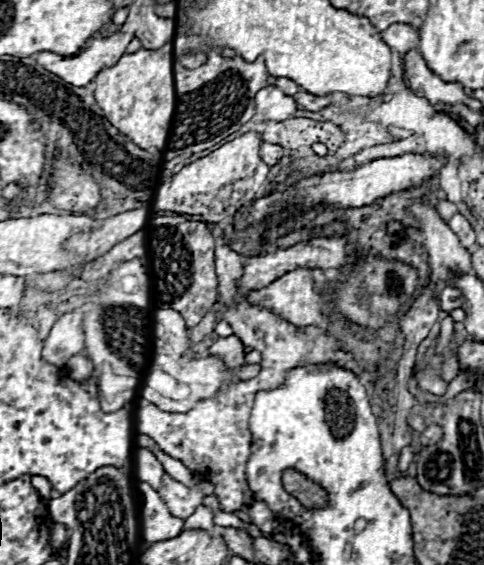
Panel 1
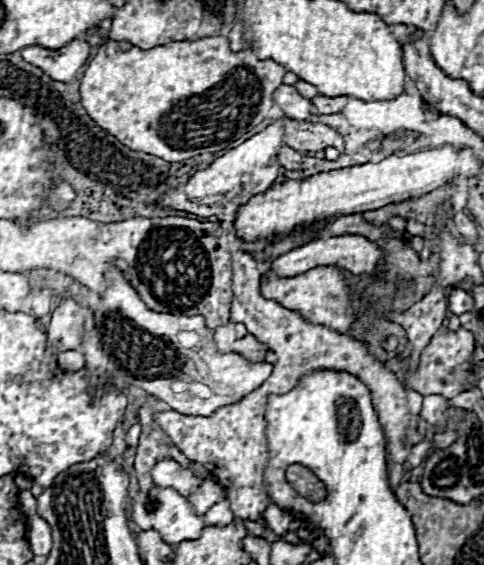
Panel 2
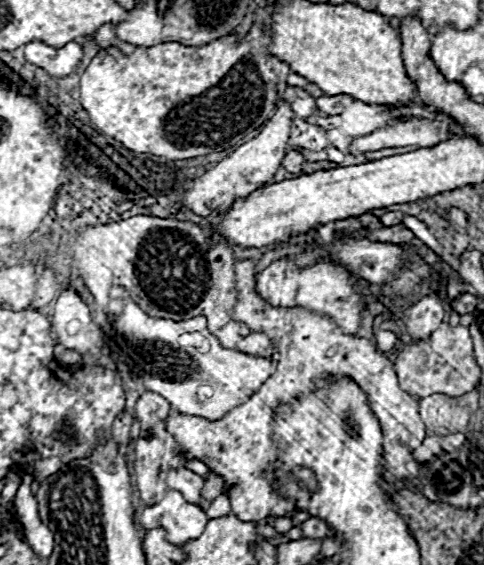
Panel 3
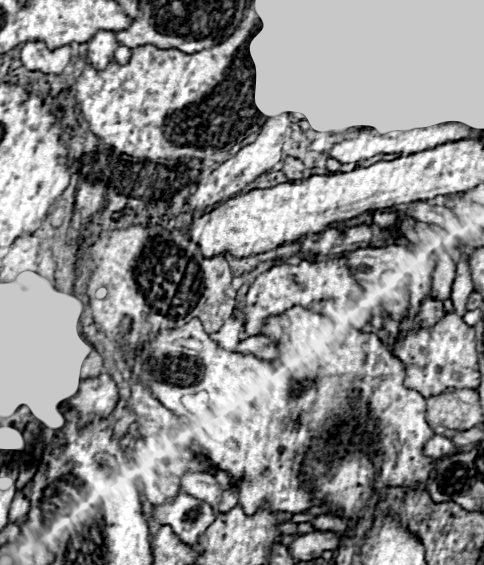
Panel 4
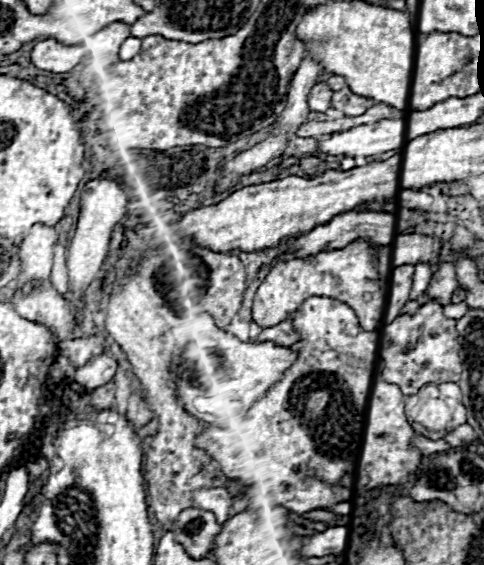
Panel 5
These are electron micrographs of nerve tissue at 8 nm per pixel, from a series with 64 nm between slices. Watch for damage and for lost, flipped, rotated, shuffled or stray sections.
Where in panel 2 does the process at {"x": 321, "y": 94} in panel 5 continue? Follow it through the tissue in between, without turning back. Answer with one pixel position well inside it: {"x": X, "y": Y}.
{"x": 294, "y": 107}

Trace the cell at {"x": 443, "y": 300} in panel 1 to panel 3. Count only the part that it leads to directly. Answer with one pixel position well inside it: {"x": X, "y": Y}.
{"x": 467, "y": 304}

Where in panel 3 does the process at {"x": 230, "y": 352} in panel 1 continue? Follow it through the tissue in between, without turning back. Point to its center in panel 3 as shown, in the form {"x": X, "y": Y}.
{"x": 256, "y": 344}

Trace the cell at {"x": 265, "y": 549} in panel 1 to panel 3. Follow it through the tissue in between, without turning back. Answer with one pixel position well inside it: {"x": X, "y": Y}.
{"x": 300, "y": 552}

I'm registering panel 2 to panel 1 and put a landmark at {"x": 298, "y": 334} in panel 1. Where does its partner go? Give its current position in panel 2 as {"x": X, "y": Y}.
{"x": 308, "y": 335}

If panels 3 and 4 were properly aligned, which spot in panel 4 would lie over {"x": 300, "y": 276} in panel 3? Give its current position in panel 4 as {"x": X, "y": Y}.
{"x": 295, "y": 280}

